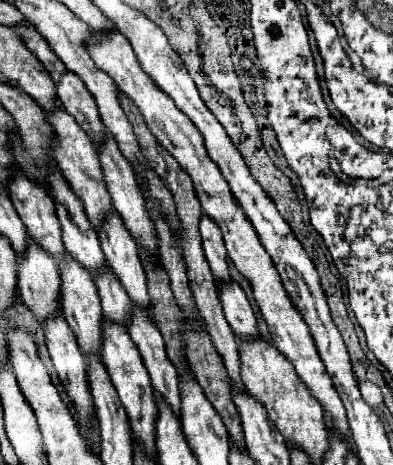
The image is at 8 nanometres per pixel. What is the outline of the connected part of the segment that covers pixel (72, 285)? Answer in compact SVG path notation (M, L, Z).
M65 254L65 260L59 264L61 268L61 306L63 306L63 316L69 322L71 330L77 336L79 348L83 354L97 354L101 356L101 300L97 296L97 288L89 272L73 260L69 254Z

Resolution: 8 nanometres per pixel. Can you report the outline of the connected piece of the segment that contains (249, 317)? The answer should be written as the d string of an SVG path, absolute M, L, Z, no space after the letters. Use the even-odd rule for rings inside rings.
M219 282L219 300L225 312L225 318L233 332L241 336L241 340L257 338L257 320L253 308L237 282Z

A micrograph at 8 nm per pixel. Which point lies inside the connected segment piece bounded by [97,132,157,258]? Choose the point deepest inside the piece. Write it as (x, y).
(117, 172)

